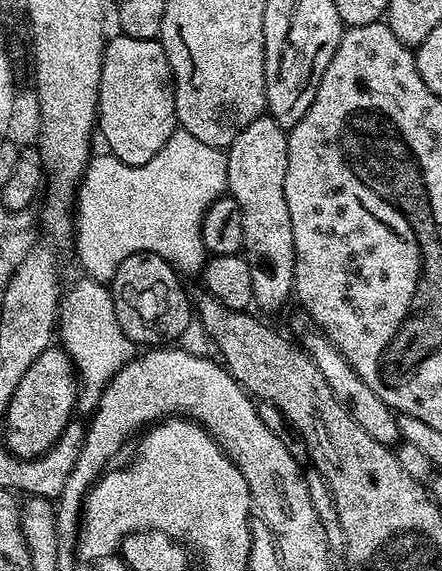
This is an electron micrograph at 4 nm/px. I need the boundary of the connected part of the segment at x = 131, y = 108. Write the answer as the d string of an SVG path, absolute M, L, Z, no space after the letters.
M122 33L116 36L116 39L108 38L103 49L97 131L100 136L103 134L103 139L107 142L106 150L110 154L116 155L125 165L140 167L145 165L145 161L153 161L153 157L161 153L165 141L169 141L169 137L177 129L175 84L165 49L159 39L138 39Z

